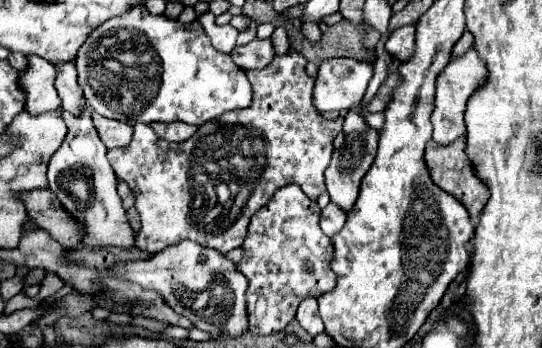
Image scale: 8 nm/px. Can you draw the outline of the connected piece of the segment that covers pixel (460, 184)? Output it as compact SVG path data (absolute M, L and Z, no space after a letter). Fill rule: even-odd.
M460 136L456 142L452 142L448 146L442 146L442 144L436 144L434 140L430 140L428 146L426 146L426 164L428 164L432 180L442 190L446 190L452 196L456 196L466 206L466 210L470 212L472 220L476 222L480 218L480 212L482 212L482 208L484 208L490 192L488 192L488 186L484 184L484 180L476 176L476 170L474 170L472 162L466 156L466 138Z

